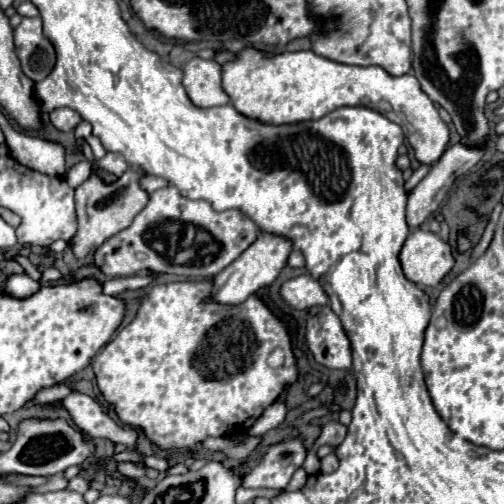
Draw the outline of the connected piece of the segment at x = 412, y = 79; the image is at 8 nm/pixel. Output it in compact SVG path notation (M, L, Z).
M246 48L238 54L238 60L228 62L222 66L222 84L226 94L232 98L232 104L238 112L242 112L248 118L256 118L268 124L292 124L292 122L304 122L304 120L318 120L320 116L326 116L328 112L342 108L342 106L366 106L388 120L400 124L402 132L406 134L406 140L416 152L416 158L422 164L434 164L444 154L450 132L448 126L438 116L438 110L434 108L432 100L426 96L426 92L420 88L420 82L414 74L404 76L392 76L380 66L348 66L340 62L332 62L328 58L322 58L314 54L312 50L302 52L282 52L274 58L264 58L256 48Z

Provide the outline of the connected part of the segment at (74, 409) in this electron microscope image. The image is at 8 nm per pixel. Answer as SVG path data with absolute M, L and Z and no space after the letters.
M72 392L64 398L64 408L70 412L74 424L92 438L110 438L112 442L136 448L138 432L128 426L119 426L90 396Z

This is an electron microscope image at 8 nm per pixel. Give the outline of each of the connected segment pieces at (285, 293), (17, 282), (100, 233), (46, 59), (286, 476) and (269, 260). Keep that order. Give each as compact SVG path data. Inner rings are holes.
M308 274L286 280L280 286L280 298L294 310L304 310L304 308L310 308L316 304L320 304L320 306L328 304L328 296L320 288L320 282Z
M12 274L6 278L6 290L12 290L12 296L28 298L36 294L40 288L38 282L34 282L28 274Z
M126 170L114 184L102 184L102 180L92 174L84 184L76 188L76 220L78 230L76 236L68 242L76 258L84 258L88 252L96 250L100 244L104 244L108 238L112 238L116 232L128 228L134 220L134 216L146 206L148 192L140 188L140 170Z
M22 18L20 26L14 30L16 56L22 64L22 72L34 80L44 80L56 62L56 52L50 40L42 34L42 20Z
M288 438L268 447L262 460L244 476L244 488L286 488L292 474L304 464L306 446L300 438Z
M258 234L258 240L246 252L242 252L242 256L236 262L232 262L228 268L224 268L220 274L216 274L212 278L210 298L216 304L224 304L224 306L242 304L244 300L248 300L256 292L260 292L262 288L268 288L276 280L276 276L280 274L282 266L288 260L290 252L292 252L290 240L282 240L278 236L268 236L268 234Z

